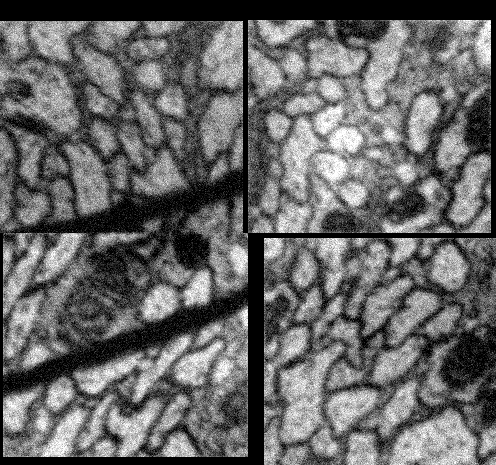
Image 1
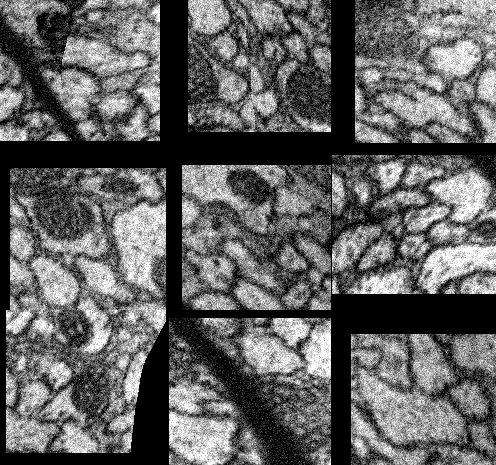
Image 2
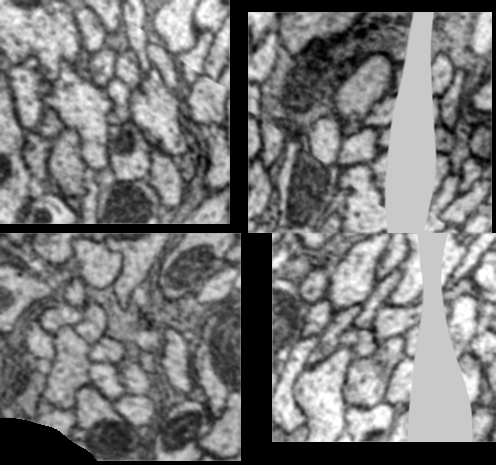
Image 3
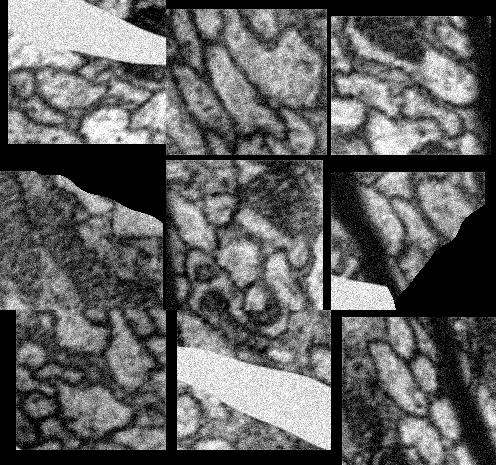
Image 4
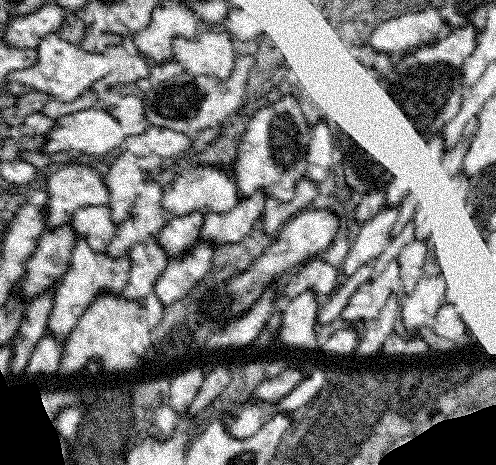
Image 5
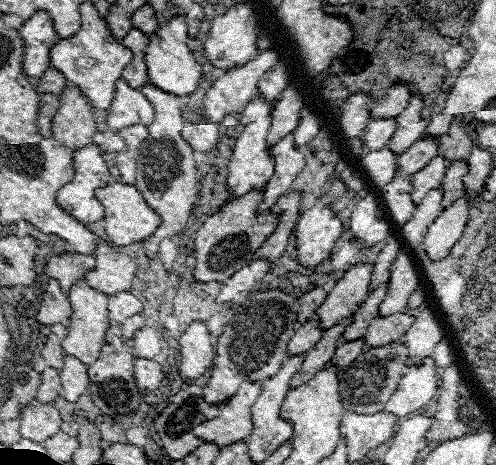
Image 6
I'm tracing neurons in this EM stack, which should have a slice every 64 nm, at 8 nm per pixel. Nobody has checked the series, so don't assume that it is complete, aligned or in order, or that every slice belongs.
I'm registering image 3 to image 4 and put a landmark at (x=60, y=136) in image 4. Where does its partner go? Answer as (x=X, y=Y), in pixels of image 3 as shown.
(x=25, y=180)

